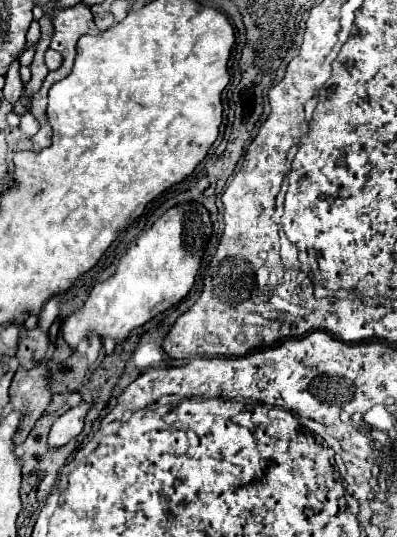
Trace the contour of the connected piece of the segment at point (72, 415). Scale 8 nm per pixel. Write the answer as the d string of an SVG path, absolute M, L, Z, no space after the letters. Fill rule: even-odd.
M79 404L77 408L71 408L63 416L59 416L55 420L55 424L51 426L51 432L47 436L49 448L61 448L71 438L79 436L83 430L83 420L85 420L87 410L89 410L89 404Z

